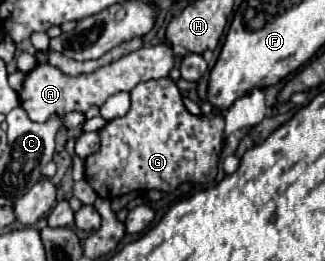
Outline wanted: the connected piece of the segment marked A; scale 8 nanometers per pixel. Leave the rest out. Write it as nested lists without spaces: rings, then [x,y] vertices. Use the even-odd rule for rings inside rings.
[[[158,43],[158,45],[142,47],[134,53],[128,53],[122,59],[118,59],[110,65],[104,65],[92,73],[84,73],[84,75],[76,75],[76,77],[62,73],[58,67],[54,67],[50,63],[40,63],[26,75],[24,85],[18,93],[18,99],[20,99],[22,109],[28,113],[28,117],[32,121],[46,123],[46,119],[50,119],[50,115],[66,115],[70,111],[86,113],[94,105],[102,107],[108,97],[112,97],[120,91],[130,93],[142,81],[168,77],[170,69],[174,67],[174,61],[180,61],[180,55],[174,55],[168,45]]]

